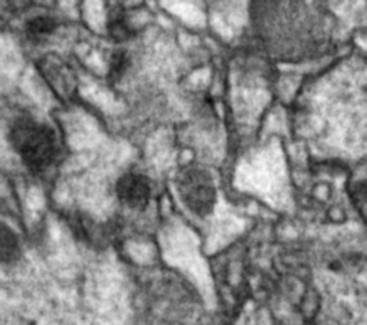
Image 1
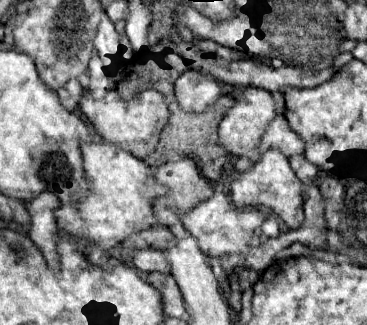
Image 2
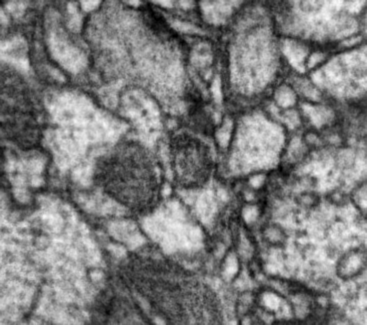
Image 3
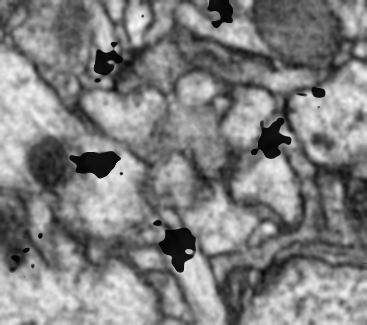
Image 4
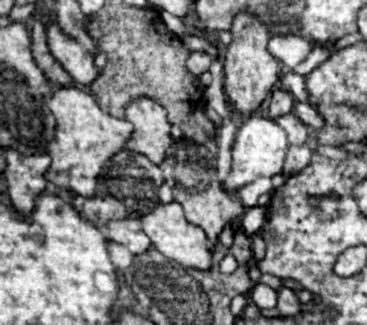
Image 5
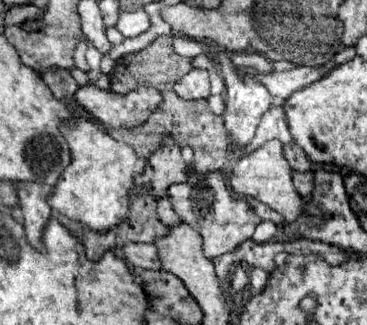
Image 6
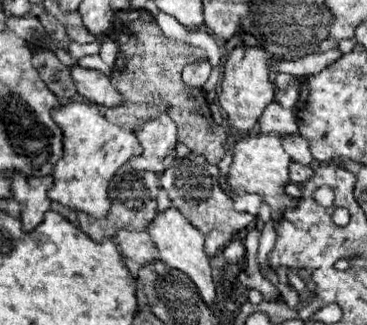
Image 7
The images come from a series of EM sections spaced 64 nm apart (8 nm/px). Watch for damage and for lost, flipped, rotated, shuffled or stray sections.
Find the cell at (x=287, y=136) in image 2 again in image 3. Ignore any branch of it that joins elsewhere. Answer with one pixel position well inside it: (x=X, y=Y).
(x=285, y=95)

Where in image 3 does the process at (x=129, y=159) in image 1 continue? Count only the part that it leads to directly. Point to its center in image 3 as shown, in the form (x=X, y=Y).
(x=79, y=130)

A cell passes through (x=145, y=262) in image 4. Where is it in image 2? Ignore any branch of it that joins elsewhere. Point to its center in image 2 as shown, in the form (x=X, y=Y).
(x=146, y=262)

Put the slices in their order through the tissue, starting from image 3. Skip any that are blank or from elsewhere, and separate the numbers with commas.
3, 5, 7, 1, 6, 4, 2

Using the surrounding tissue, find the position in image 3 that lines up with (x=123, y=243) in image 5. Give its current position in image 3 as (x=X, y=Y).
(x=123, y=244)

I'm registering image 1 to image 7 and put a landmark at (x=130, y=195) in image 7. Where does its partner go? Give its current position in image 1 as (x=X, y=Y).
(x=133, y=194)

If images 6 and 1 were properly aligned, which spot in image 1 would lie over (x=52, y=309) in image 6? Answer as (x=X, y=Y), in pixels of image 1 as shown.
(x=56, y=312)

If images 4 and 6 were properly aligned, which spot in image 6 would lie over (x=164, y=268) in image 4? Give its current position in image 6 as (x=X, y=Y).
(x=162, y=269)

